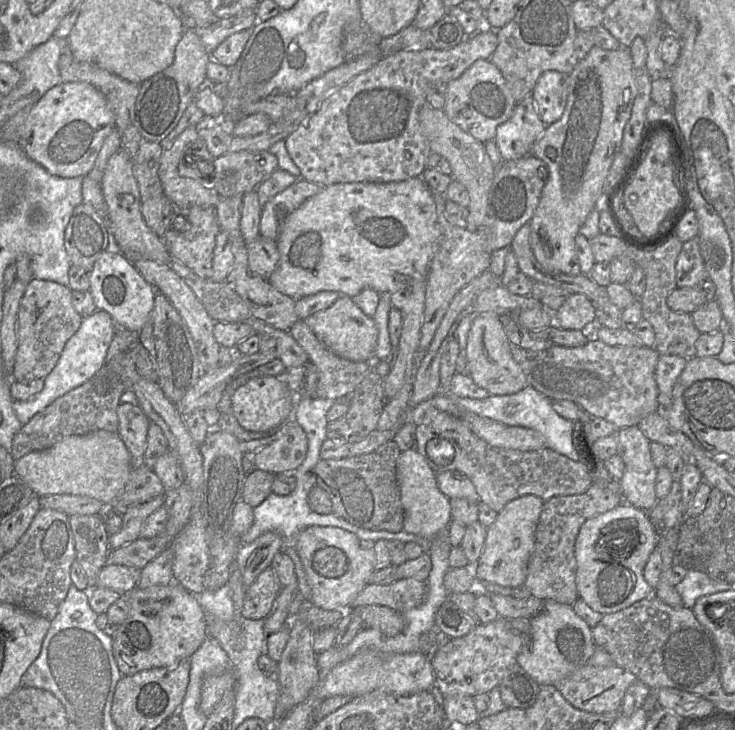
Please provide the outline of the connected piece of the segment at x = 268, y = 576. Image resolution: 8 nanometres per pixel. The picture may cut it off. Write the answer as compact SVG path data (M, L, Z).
M271 567L261 572L246 589L241 617L248 620L264 619L269 614L280 589L281 585Z

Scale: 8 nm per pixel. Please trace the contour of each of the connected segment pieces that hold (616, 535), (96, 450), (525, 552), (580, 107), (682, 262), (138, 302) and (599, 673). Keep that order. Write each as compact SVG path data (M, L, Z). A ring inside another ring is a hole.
M620 503L616 508L588 519L581 526L574 544L576 560L576 587L579 599L583 600L591 609L606 615L618 612L632 604L653 595L653 589L643 576L643 569L652 551L659 541L658 530L651 523L646 511L633 507L627 503ZM638 538L630 545L630 539ZM620 548L622 555L611 558L608 554L612 549Z
M97 430L86 435L73 435L56 443L54 446L33 451L15 462L14 474L22 478L32 489L35 496L83 495L111 506L122 494L132 471L129 451L117 432Z
M525 495L508 502L498 512L494 523L487 528L482 552L475 564L477 580L513 589L524 584L543 504L544 501L541 498Z
M593 46L568 78L568 97L562 117L547 125L530 154L546 163L548 178L530 221L531 249L547 272L580 274L575 238L592 210L602 206L604 183L621 148L637 84L629 47L605 50Z
M698 236L683 243L675 269L677 288L694 287L709 279Z
M104 251L95 261L91 269L89 291L96 309L109 313L116 325L136 332L140 332L147 323L154 307L154 287L119 251Z
M584 665L564 679L558 685L558 689L575 708L603 714L618 710L627 689L636 681L638 678L634 674L616 665L608 667Z

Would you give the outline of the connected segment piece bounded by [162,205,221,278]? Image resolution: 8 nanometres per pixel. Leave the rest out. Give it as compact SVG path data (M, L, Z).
M192 206L187 231L169 229L162 238L172 258L183 263L201 278L210 278L216 236L220 232L216 209Z

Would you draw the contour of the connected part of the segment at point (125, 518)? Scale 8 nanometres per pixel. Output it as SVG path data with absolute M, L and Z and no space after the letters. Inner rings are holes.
M162 494L145 503L128 508L122 514L121 530L117 534L110 536L110 549L120 548L139 539L146 518L164 504L165 494Z

